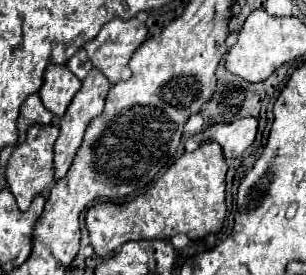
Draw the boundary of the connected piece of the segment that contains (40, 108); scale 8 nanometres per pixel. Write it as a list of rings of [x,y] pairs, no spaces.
[[[31,94],[23,106],[21,106],[21,112],[19,112],[19,120],[17,120],[17,128],[19,128],[19,142],[25,140],[25,132],[31,124],[51,124],[53,120],[53,114],[47,112],[47,108],[41,104],[41,98],[37,94]]]

